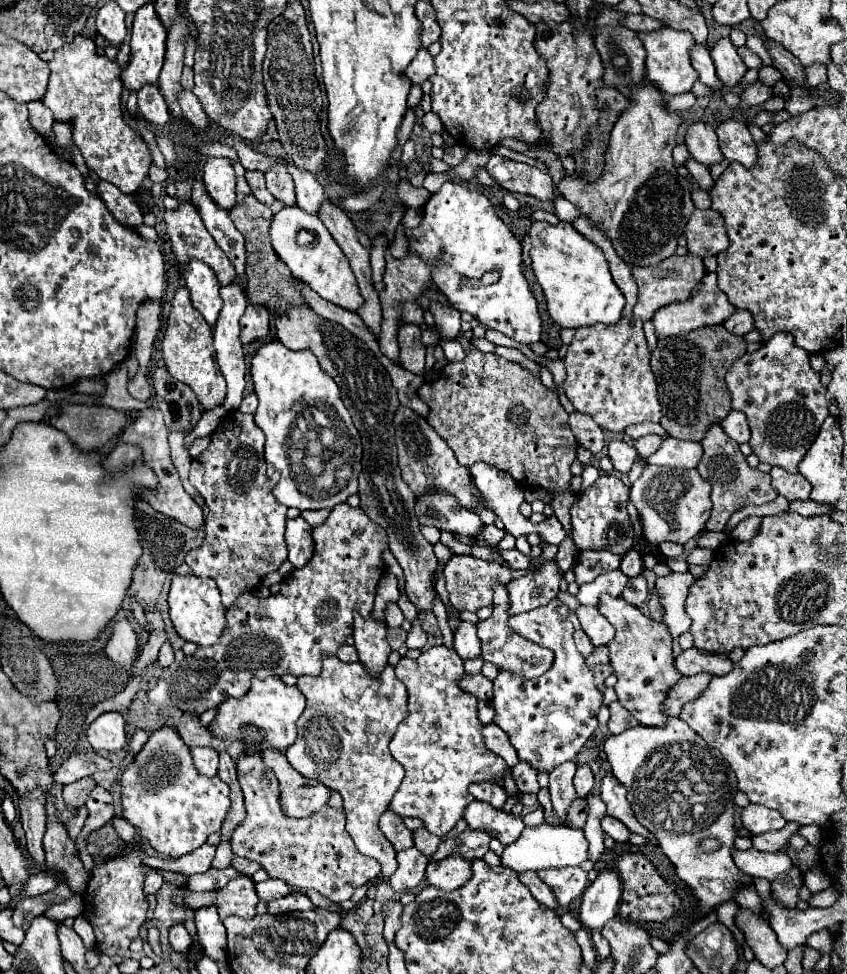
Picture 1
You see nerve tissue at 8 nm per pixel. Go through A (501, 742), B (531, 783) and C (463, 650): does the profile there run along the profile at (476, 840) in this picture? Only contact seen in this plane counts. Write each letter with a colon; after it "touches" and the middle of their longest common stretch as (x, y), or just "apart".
A: apart
B: apart
C: apart

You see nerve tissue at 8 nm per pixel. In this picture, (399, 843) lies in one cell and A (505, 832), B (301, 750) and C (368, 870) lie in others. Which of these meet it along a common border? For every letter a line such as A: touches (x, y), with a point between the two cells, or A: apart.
A: apart
B: touches (384, 833)
C: apart

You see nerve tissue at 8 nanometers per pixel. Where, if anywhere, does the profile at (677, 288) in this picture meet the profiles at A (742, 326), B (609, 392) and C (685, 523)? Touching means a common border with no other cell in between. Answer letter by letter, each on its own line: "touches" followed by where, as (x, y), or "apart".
A: apart
B: touches (636, 297)
C: apart

